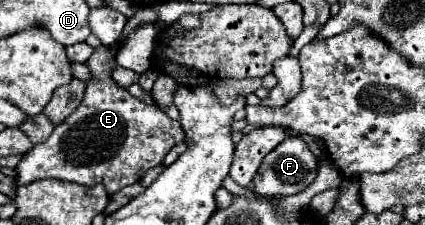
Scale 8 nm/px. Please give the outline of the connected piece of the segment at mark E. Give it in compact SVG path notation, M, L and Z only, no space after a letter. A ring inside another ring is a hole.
M105 45L93 51L87 65L93 73L93 81L87 85L81 107L77 107L61 127L55 127L45 143L35 145L25 153L23 161L17 165L19 185L53 177L85 187L101 183L113 195L119 189L141 181L147 169L161 165L169 149L183 141L185 135L179 121L169 119L155 105L147 105L129 95L111 79L111 69L117 63L105 55ZM97 141L101 143L101 149L97 149Z

